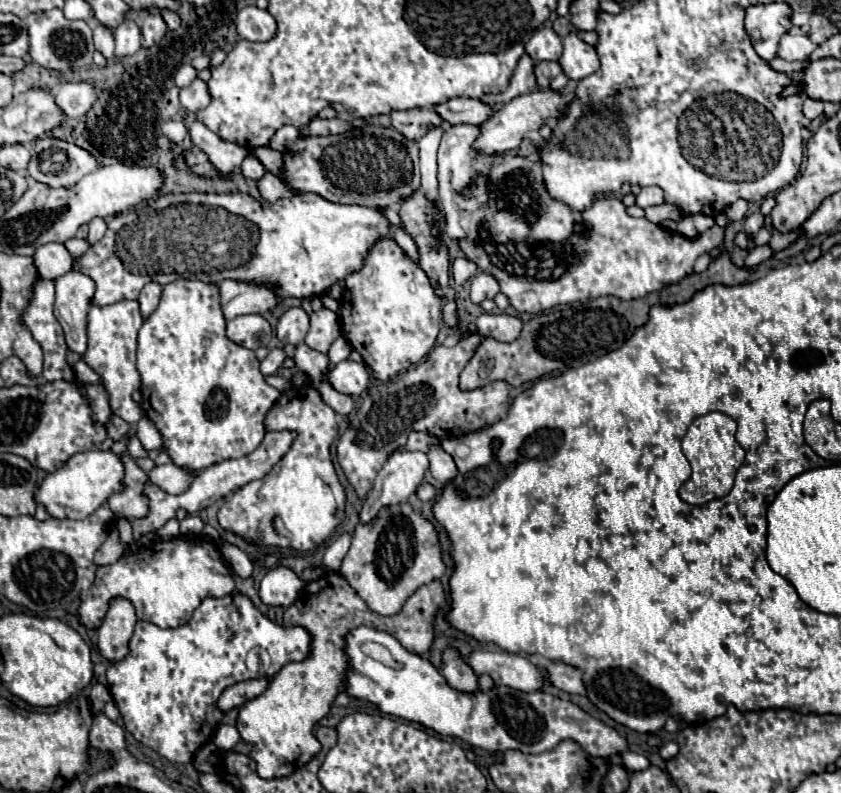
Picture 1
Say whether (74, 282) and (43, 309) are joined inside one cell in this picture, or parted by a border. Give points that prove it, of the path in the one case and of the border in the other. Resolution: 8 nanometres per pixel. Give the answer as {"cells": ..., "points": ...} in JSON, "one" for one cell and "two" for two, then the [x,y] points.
{"cells":"two","points":[[54,280],[55,317],[57,318],[57,321],[61,324],[61,327],[63,327],[63,331],[65,332],[65,339],[68,350]]}

